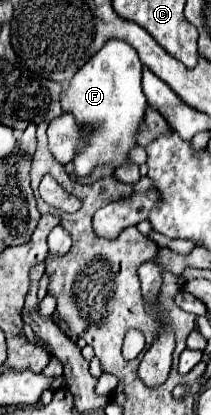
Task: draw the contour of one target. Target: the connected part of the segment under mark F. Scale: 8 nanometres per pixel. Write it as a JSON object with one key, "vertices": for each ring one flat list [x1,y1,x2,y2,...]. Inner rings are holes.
{"vertices":[[108,39,108,43,104,43,104,47,68,83,64,83,64,111,72,113,84,127,96,125,86,147,74,159,76,175,90,175,100,163,110,163,114,167,128,163,126,155,130,147,136,145,136,135,148,107,140,79,142,63,136,55,136,49,128,47,128,43,122,43,120,39]]}

